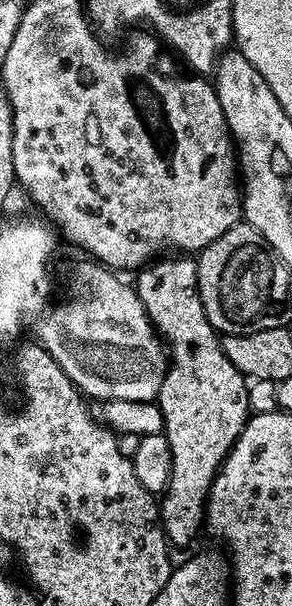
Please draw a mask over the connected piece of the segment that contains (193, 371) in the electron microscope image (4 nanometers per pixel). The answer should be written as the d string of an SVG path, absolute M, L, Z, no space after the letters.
M159 258L138 273L140 276L139 284L137 283L137 291L148 318L155 325L156 332L169 345L171 365L167 369L162 386L159 387L157 403L163 415L163 432L173 454L173 470L167 483L167 491L161 496L163 533L172 545L187 544L198 534L199 528L201 532L205 524L205 509L207 498L211 495L211 484L223 465L223 459L231 453L231 447L237 442L249 419L248 381L237 370L237 366L233 366L233 362L225 358L220 337L207 320L199 297L195 265L196 261L191 258Z

